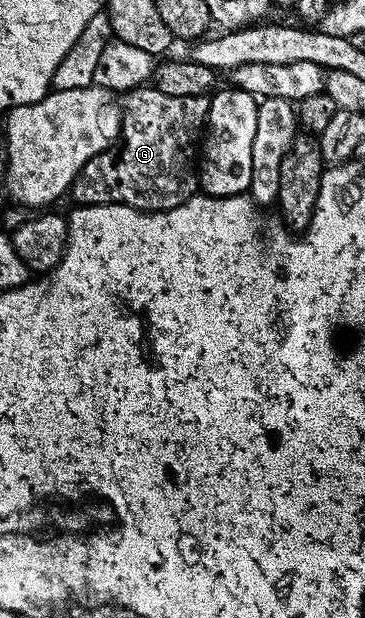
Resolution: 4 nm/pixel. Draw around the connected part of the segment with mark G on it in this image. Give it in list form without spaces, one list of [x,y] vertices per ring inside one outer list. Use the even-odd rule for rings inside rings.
[[[141,86],[133,88],[132,91],[123,93],[122,115],[120,118],[120,139],[111,150],[99,152],[94,158],[82,166],[82,170],[76,175],[76,180],[72,183],[70,196],[76,199],[77,205],[85,204],[125,204],[131,208],[136,208],[140,212],[165,212],[174,206],[182,206],[190,197],[198,192],[198,145],[202,140],[202,133],[205,131],[208,122],[208,96],[195,96],[194,98],[170,98],[170,94],[162,94],[155,86]]]

